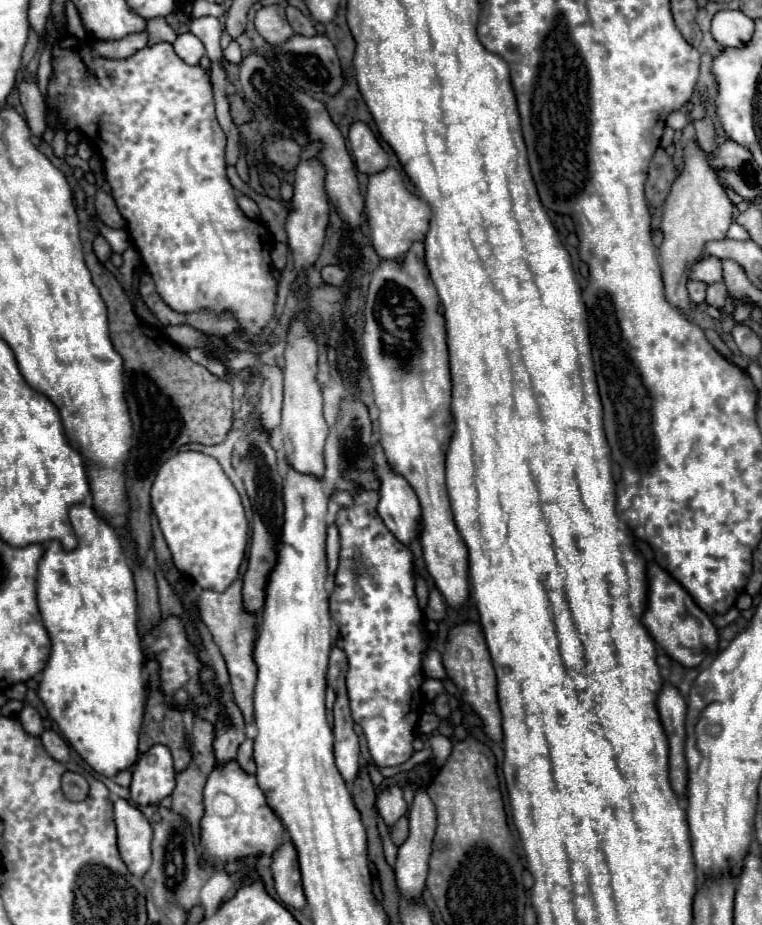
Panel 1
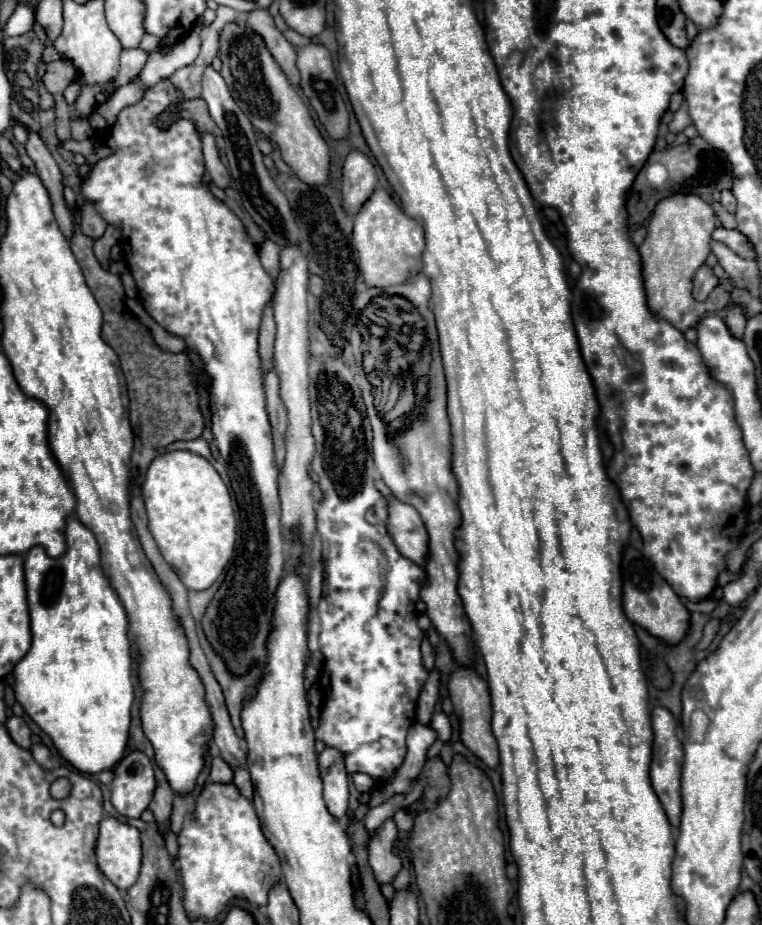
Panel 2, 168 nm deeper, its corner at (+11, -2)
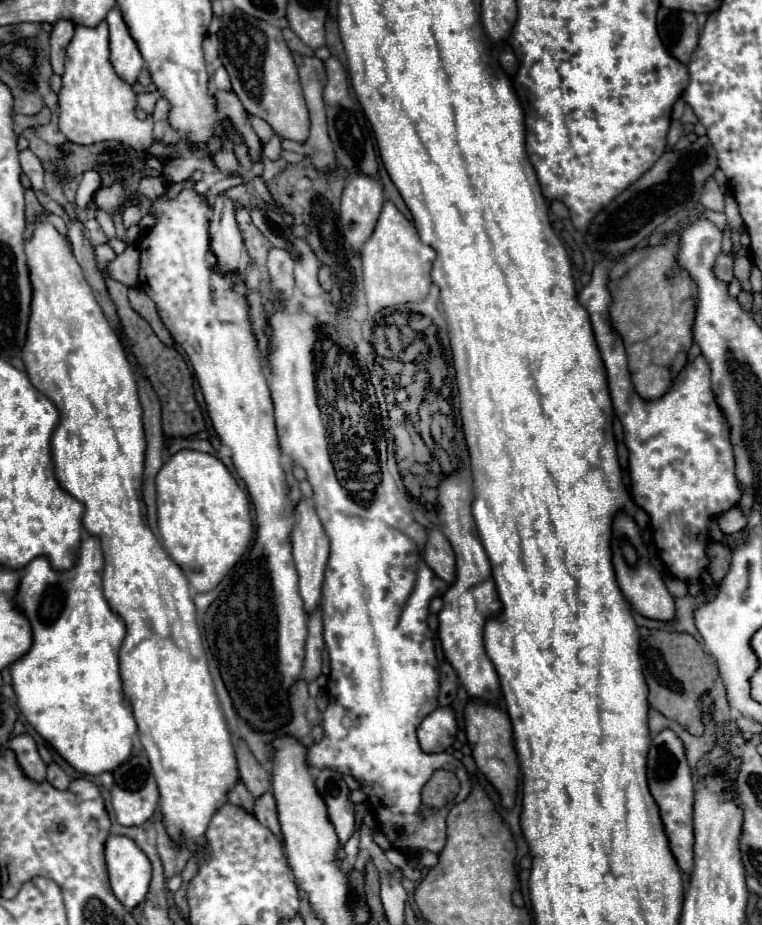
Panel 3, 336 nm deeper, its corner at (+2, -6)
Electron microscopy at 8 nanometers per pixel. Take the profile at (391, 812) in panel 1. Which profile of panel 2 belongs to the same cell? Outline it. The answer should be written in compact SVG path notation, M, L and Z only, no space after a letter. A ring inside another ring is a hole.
M384 820L384 824L372 832L368 856L370 856L370 866L380 884L392 882L402 868L402 860L392 854L396 838L398 838L398 828L394 820Z

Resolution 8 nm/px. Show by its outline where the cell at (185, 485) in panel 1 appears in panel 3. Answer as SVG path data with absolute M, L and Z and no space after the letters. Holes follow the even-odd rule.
M181 450L173 454L169 462L165 462L163 468L159 470L155 484L157 484L157 524L167 554L181 566L183 574L197 592L213 590L237 564L237 560L249 548L249 542L253 538L253 522L247 494L239 488L237 480L231 476L231 472L217 456L197 450Z

